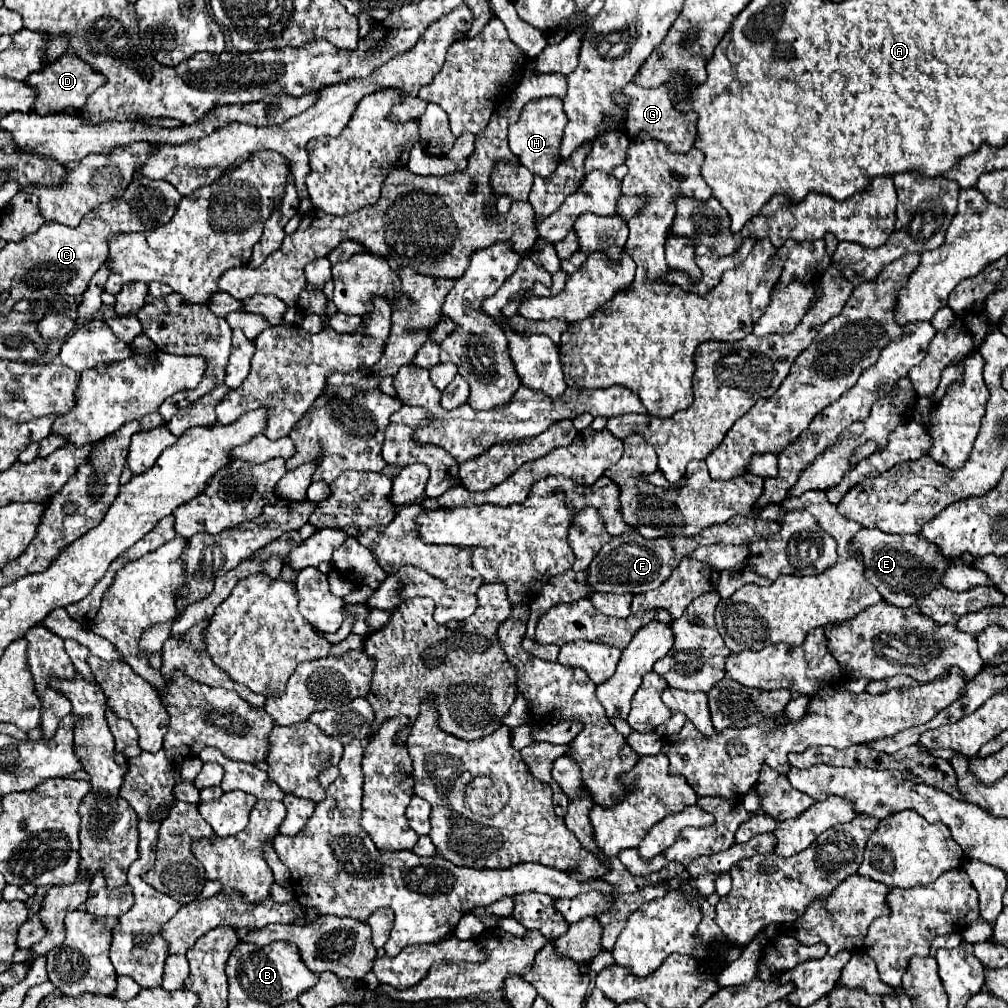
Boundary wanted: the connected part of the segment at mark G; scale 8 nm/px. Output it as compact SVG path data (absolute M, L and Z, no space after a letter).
M633 81L623 87L623 91L629 95L629 107L627 107L627 133L633 141L645 141L645 139L659 139L661 143L667 143L671 151L691 151L697 132L698 115L690 111L679 113L669 97L667 85L659 85L657 89L643 89L635 85Z

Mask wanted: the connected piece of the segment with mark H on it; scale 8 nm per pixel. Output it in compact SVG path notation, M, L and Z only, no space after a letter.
M543 97L527 103L515 125L509 127L509 149L519 157L533 175L546 179L557 169L559 145L563 139L563 129L567 125L567 115L563 111L563 101L557 97Z

